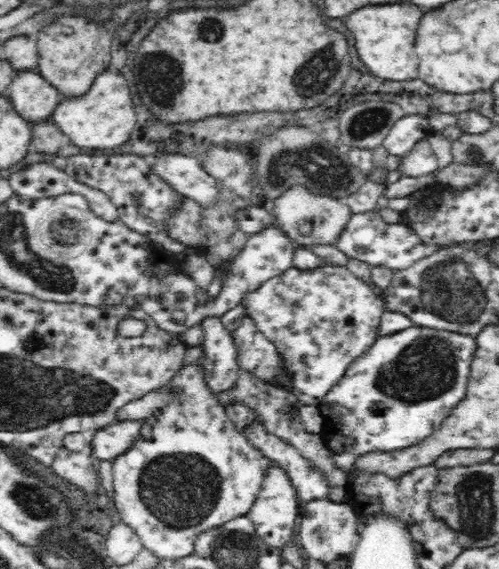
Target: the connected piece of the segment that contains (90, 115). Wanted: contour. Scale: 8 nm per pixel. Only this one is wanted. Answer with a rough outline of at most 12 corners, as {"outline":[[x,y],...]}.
{"outline":[[101,74],[51,118],[70,148],[123,146],[135,128],[127,80]]}

